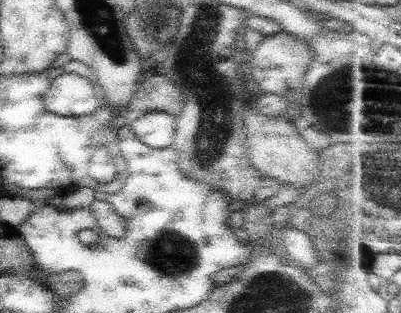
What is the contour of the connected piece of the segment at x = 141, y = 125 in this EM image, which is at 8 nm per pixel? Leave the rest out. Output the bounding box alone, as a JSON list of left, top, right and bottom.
[131,111,175,149]

